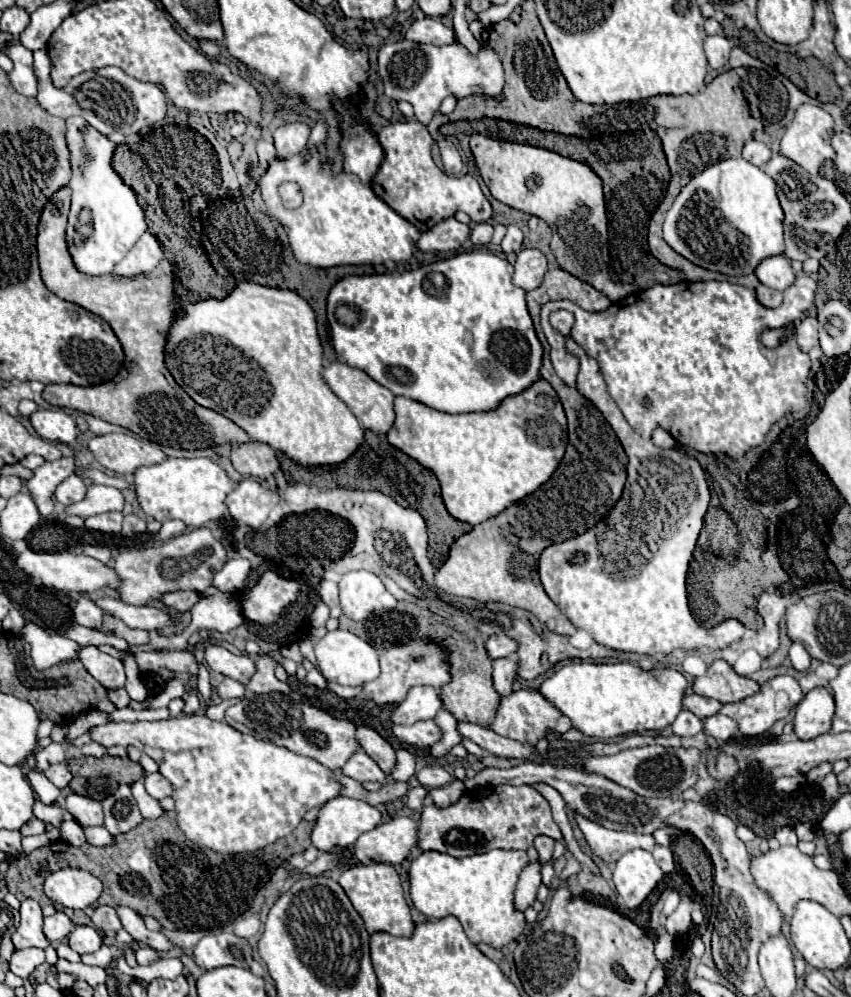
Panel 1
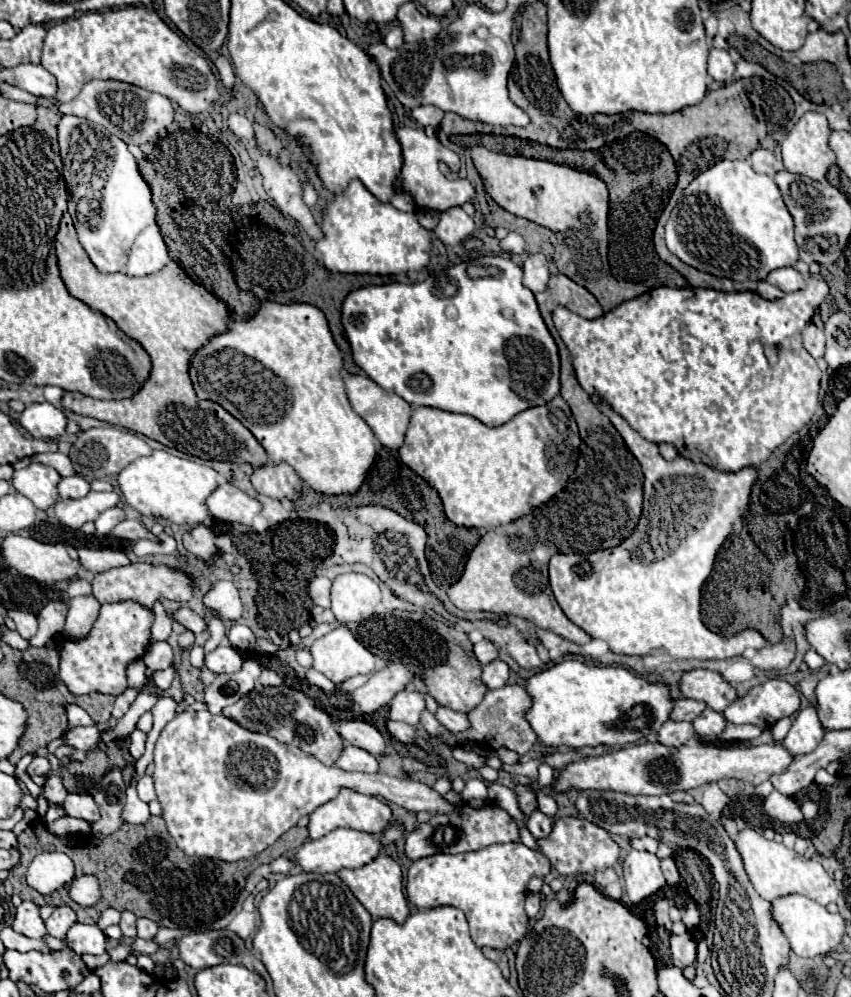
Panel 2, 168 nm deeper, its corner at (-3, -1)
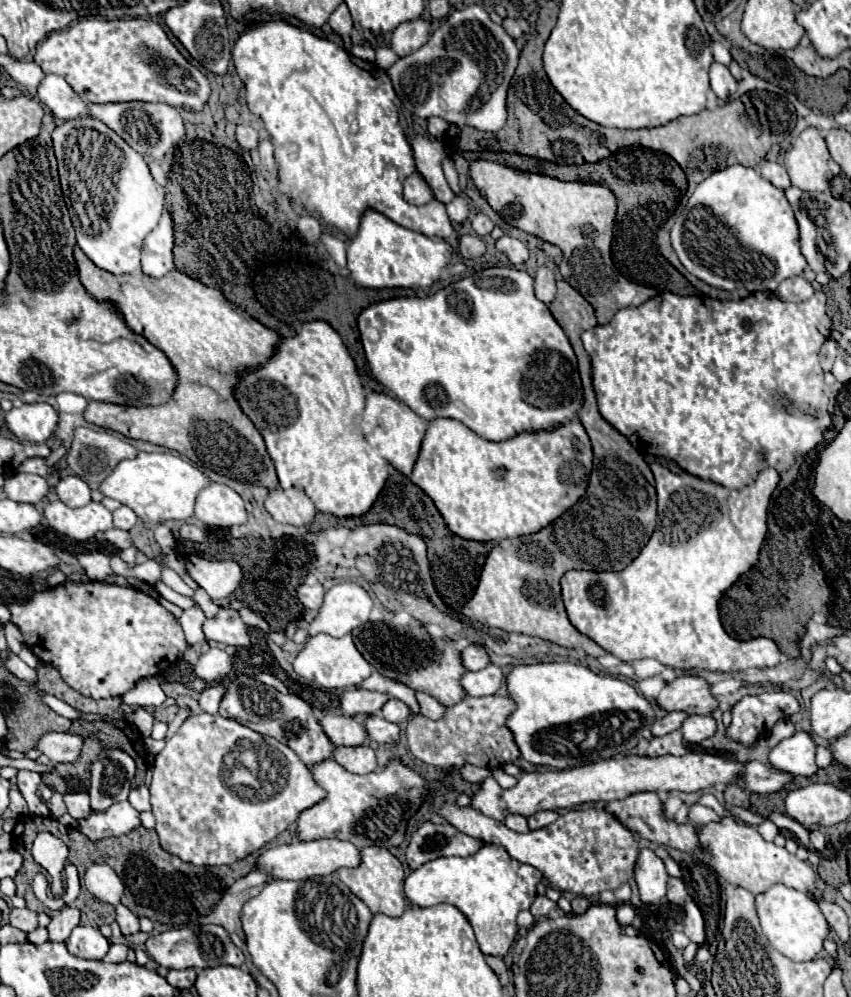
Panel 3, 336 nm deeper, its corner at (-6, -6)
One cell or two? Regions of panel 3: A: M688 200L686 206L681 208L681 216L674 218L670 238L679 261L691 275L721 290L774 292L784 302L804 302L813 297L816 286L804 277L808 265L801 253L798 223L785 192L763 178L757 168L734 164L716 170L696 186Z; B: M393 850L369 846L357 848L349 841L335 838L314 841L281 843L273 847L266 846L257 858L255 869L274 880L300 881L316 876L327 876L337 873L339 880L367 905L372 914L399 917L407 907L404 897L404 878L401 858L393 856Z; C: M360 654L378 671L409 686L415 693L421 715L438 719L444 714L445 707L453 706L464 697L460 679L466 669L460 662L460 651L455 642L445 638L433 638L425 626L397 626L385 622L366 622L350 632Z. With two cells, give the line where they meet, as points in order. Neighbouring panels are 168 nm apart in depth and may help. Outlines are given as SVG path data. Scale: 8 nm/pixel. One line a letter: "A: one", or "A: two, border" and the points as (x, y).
A: two, border (803, 275), (787, 277), (776, 288), (774, 293)
B: two, border (360, 849), (359, 862), (356, 865), (340, 867), (335, 872)
C: two, border (414, 691), (419, 690), (430, 694), (444, 707)

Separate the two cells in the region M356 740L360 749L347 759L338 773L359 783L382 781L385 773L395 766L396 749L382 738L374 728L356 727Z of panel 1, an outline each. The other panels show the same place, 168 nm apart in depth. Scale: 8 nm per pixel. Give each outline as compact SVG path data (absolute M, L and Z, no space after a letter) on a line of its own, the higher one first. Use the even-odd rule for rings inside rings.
M367 726L356 727L356 740L359 743L360 749L377 763L377 766L388 773L396 762L396 749L393 749L391 744L382 738L374 728Z
M362 749L355 751L344 766L338 769L338 773L359 783L382 781L385 778L385 772Z

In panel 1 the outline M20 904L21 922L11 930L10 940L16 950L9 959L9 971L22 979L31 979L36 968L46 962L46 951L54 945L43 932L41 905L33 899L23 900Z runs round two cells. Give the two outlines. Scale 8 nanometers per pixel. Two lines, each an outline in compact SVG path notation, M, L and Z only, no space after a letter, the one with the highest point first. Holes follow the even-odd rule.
M33 899L20 902L19 914L21 922L17 928L12 928L10 939L16 950L30 947L41 948L49 951L54 946L47 940L43 932L44 916L42 916L41 905Z
M41 948L18 949L9 959L9 971L22 979L31 979L32 973L44 962L46 951Z

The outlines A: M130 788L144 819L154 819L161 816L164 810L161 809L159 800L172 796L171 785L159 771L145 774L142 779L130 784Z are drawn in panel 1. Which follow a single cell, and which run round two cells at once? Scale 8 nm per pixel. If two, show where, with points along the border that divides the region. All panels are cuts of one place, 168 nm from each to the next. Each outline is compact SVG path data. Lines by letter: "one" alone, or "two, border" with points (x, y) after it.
A: two, border (142, 779), (144, 788), (158, 800)

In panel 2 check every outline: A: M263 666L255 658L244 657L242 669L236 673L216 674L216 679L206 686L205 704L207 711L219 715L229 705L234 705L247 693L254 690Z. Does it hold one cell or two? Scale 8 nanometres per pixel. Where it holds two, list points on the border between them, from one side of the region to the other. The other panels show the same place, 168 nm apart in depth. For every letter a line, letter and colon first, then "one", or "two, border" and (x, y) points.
A: one

